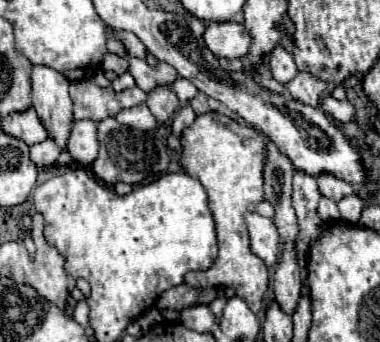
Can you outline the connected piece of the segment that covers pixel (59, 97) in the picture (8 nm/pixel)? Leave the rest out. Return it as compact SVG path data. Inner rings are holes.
M33 64L31 88L33 88L31 90L33 108L37 110L51 138L61 148L65 148L73 124L73 116L71 116L73 104L69 102L69 80L61 72L49 66Z

